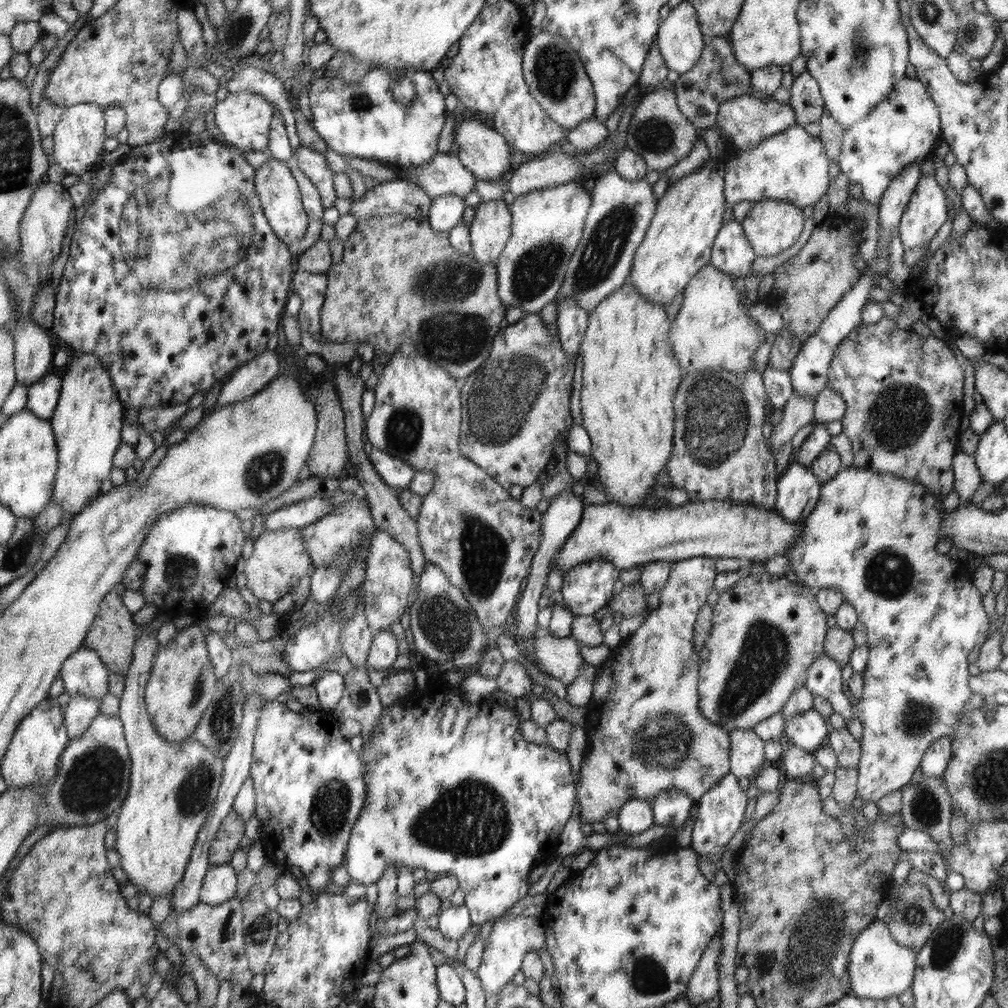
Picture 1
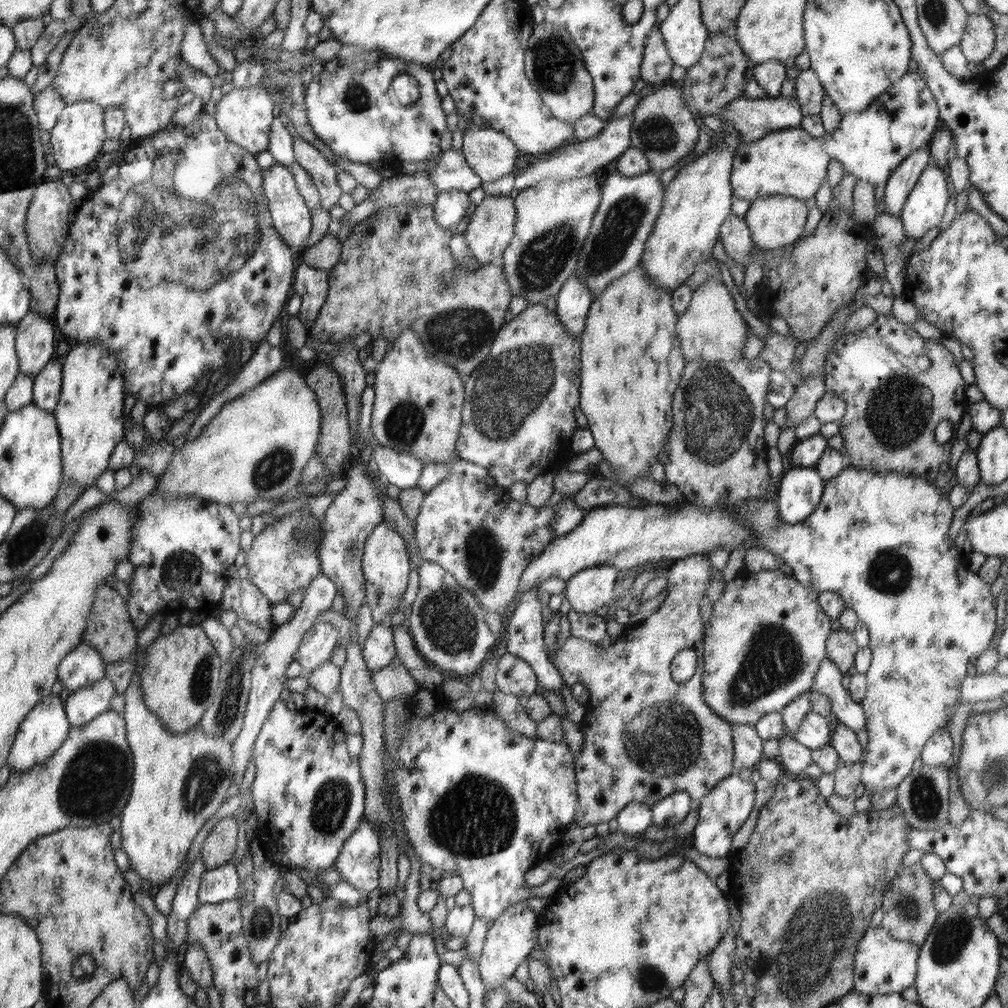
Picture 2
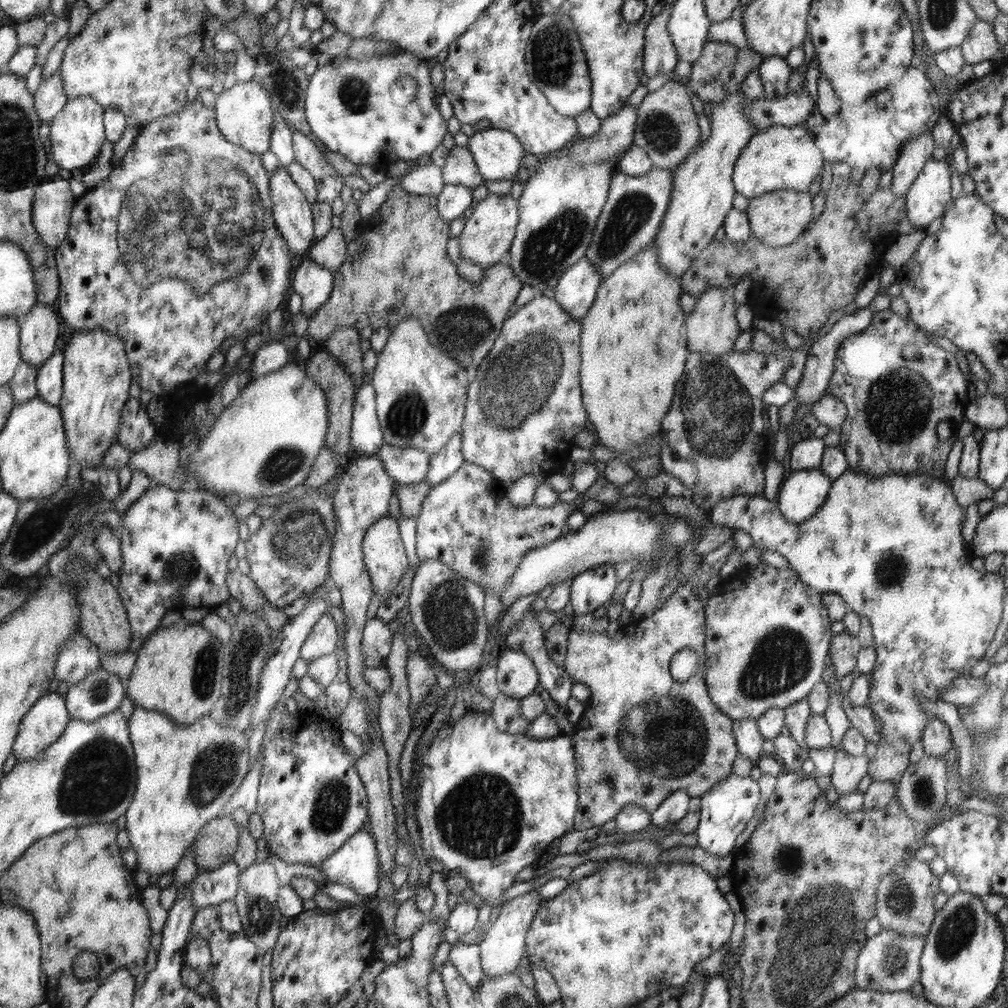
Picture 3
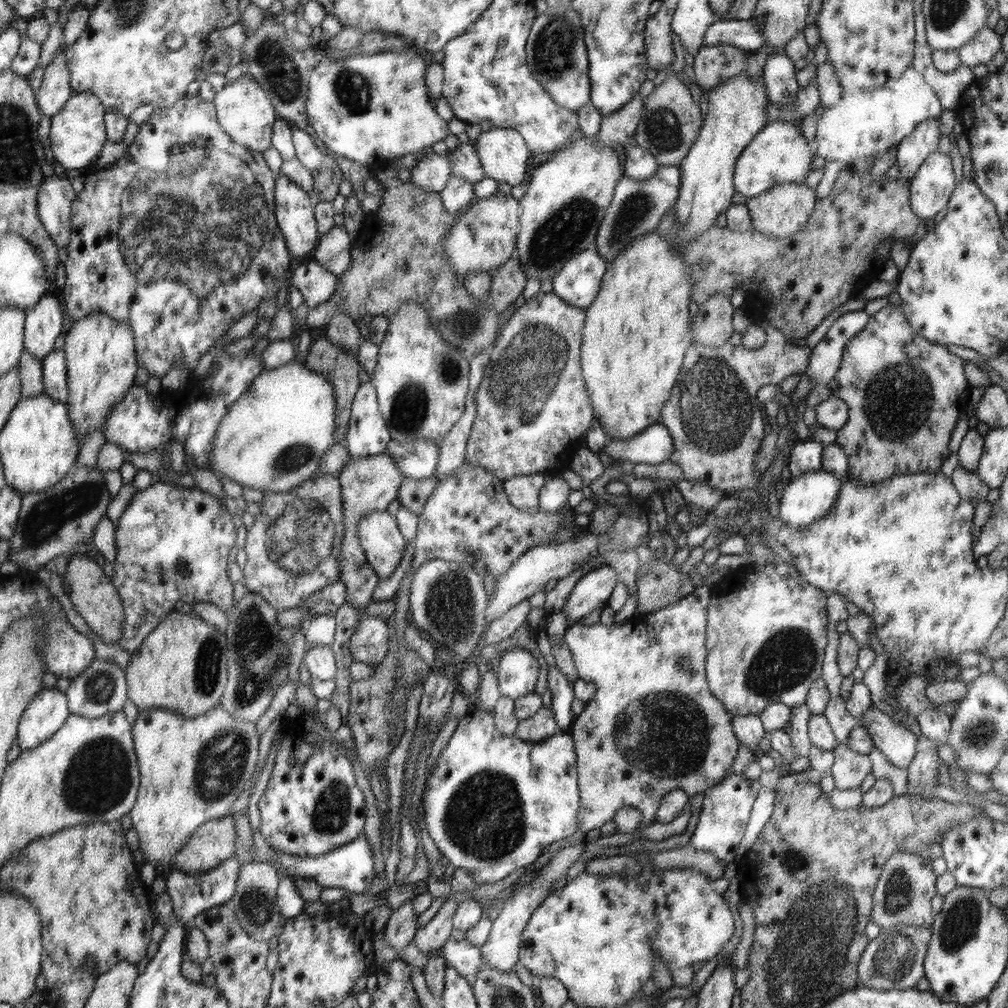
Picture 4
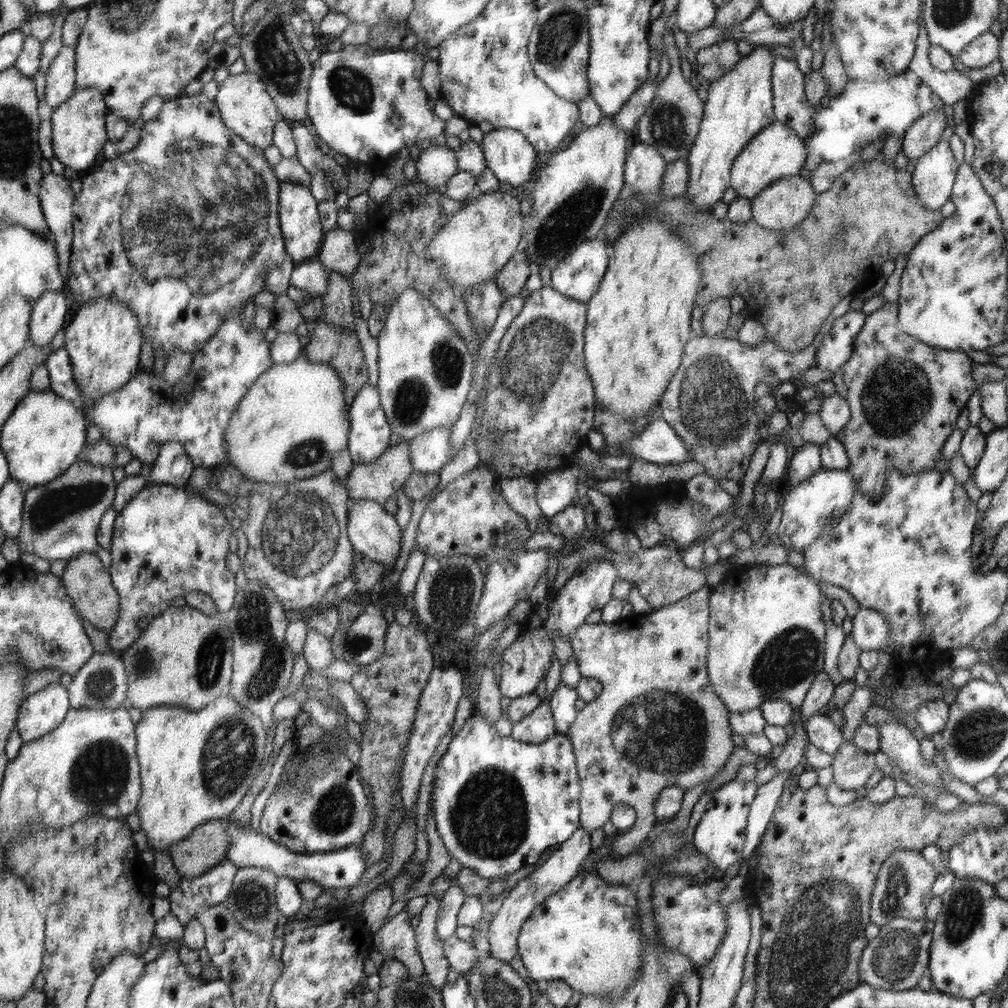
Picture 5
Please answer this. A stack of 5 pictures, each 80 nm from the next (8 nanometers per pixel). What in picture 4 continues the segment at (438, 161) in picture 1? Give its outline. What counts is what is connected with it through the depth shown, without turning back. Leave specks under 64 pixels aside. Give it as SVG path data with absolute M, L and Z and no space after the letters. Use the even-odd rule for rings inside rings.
M472 142L459 143L456 150L448 152L447 157L451 164L451 176L463 176L473 185L485 178L476 147Z

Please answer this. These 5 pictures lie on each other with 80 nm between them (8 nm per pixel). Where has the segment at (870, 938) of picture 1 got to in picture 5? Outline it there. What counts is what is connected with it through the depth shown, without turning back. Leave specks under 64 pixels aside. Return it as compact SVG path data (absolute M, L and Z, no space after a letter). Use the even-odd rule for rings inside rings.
M902 917L881 927L880 933L869 941L861 956L861 983L876 989L909 991L918 986L920 978L929 974L929 952L932 948L934 921L910 920Z

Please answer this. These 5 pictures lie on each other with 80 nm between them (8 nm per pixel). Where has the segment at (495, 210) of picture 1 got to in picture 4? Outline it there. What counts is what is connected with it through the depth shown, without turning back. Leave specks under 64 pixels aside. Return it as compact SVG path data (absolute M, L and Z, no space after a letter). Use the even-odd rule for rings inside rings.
M496 192L494 195L476 199L466 210L462 211L453 223L445 240L445 251L448 264L462 275L474 271L487 272L492 276L502 264L508 262L514 246L517 246L517 236L521 230L522 208L512 198L512 195L503 195Z

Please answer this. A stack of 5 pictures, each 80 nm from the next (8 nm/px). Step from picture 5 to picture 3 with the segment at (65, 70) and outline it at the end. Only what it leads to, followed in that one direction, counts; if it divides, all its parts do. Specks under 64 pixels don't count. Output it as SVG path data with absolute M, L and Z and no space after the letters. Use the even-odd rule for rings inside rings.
M56 71L52 77L42 79L34 96L37 97L36 110L42 121L50 122L63 110L68 102L65 95L60 71Z

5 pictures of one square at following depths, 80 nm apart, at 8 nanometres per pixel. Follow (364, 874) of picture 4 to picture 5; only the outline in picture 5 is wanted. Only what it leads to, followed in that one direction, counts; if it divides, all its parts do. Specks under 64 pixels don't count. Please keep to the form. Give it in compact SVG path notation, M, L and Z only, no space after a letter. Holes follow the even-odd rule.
M229 820L229 831L232 836L232 846L229 847L228 859L233 861L238 868L258 867L271 870L279 877L288 877L299 880L313 880L323 888L354 888L360 885L360 878L366 872L367 864L365 855L360 845L344 847L329 853L297 853L288 849L285 845L271 840L264 833L256 833L254 830L238 825L236 820Z

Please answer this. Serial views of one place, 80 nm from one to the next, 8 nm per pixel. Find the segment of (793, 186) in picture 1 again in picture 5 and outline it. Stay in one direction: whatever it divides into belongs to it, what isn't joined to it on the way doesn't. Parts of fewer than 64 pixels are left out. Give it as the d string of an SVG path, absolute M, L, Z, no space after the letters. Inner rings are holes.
M775 121L760 131L737 156L732 168L732 188L740 197L754 199L769 184L778 180L798 176L806 162L804 138L798 136L788 125Z

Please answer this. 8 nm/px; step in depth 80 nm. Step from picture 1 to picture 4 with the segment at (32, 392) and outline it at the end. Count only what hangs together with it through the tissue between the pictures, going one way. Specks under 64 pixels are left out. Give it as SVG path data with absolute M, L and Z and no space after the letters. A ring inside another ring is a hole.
M57 350L41 360L44 394L52 400L65 402L69 398L68 365L65 351Z

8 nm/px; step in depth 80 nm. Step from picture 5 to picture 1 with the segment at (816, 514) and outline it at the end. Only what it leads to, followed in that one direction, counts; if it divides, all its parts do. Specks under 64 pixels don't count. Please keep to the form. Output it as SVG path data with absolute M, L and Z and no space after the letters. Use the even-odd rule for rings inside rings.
M792 462L777 480L774 510L789 522L805 522L821 498L822 482L810 468Z

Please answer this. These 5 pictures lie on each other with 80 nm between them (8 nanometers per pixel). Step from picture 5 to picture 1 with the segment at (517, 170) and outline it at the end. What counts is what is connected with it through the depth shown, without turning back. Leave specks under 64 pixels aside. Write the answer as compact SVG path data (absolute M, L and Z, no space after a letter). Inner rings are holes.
M471 114L466 120L460 120L455 132L453 140L459 146L457 157L476 178L498 181L504 172L510 170L510 144L502 133L480 124Z

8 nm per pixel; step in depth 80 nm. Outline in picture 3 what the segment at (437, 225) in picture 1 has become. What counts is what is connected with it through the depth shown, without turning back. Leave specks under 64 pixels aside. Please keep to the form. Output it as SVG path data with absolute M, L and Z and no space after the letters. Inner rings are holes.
M446 184L437 196L440 215L449 224L453 220L462 221L476 202L472 197L473 189L461 184Z

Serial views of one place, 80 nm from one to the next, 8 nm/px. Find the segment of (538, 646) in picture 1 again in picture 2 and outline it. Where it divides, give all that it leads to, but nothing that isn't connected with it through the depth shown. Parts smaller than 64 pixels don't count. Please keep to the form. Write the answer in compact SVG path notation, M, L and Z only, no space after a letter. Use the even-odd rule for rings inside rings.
M694 554L678 559L667 565L665 576L668 578L668 594L658 611L640 624L624 627L608 649L600 651L600 642L592 644L589 640L570 636L553 655L547 652L568 687L582 683L589 689L589 702L584 705L585 715L578 724L583 734L582 751L574 760L578 778L578 806L574 822L580 828L610 822L630 803L644 803L651 808L676 791L687 792L692 800L700 800L721 780L732 775L733 726L714 714L704 695L705 625L701 621L700 601L713 576L709 555ZM688 648L696 652L696 670L690 680L676 682L671 673L672 661L681 650Z

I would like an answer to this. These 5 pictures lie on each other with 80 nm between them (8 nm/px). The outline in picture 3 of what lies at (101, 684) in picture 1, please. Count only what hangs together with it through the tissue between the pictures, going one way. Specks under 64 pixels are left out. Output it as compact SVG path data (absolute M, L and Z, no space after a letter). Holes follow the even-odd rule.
M78 632L61 647L55 678L68 685L78 684L99 668L100 654L96 644Z

